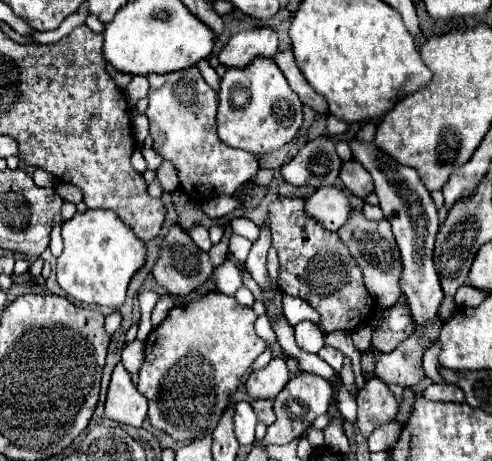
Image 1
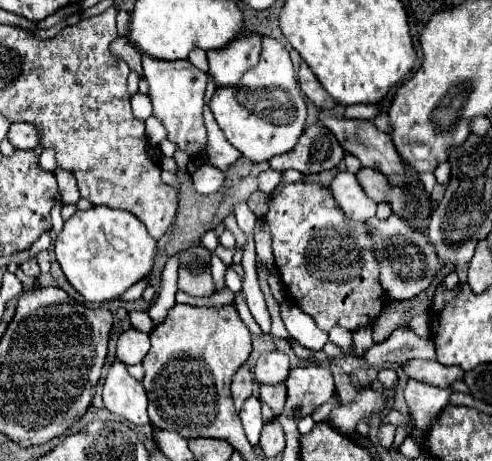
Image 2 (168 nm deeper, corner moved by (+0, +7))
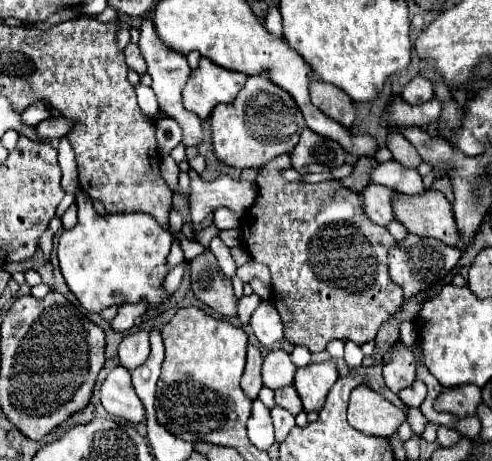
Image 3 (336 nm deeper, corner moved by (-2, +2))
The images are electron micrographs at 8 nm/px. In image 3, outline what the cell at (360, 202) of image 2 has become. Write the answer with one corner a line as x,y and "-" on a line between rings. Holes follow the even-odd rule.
370,184
362,190
362,196
364,196
366,216
372,218
374,224
388,226
394,220
392,212
392,198
396,196
394,190
380,184

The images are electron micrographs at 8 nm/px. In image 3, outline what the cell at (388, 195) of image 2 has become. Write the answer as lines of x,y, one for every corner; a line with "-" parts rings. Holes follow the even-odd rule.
426,190
416,196
398,194
394,198
394,214
396,220
408,228
408,232
420,238
436,238
448,246
456,246
462,252
472,246
472,242
466,244
460,240
452,204
442,192

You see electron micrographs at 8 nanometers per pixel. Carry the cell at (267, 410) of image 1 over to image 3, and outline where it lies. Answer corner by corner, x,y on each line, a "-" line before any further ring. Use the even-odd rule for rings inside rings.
286,386
286,388
276,390
276,404
290,410
294,416
298,412
302,412
302,402
300,402
300,396
296,394
294,386

